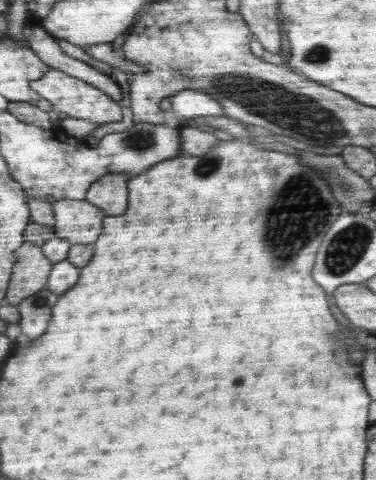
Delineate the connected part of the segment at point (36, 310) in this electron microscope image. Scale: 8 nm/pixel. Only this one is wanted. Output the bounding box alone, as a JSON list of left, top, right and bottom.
[18,288,60,338]

